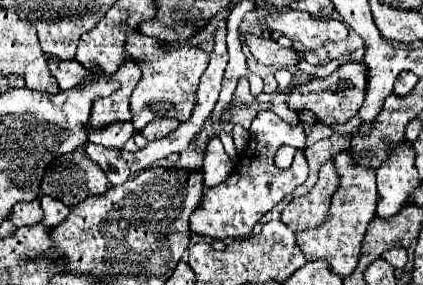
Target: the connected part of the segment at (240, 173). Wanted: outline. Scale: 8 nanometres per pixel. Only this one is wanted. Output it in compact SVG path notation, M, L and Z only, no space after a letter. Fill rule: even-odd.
M258 112L258 116L252 120L252 126L250 126L250 142L238 154L238 162L234 164L228 178L218 186L212 186L212 188L204 186L202 202L190 216L192 232L200 236L220 238L220 240L250 236L256 222L270 208L274 208L284 196L292 194L300 184L306 182L308 164L304 158L304 138L306 136L304 136L302 124L288 126L274 112ZM282 144L296 148L294 162L288 170L278 170L274 166L274 154Z

